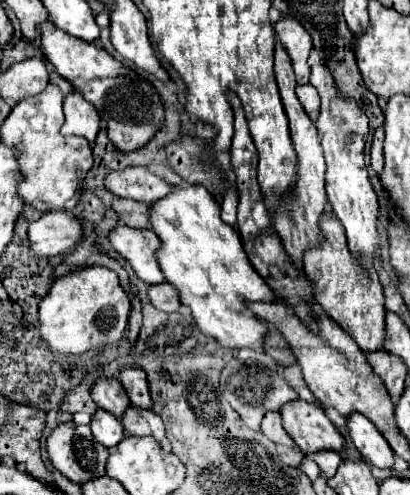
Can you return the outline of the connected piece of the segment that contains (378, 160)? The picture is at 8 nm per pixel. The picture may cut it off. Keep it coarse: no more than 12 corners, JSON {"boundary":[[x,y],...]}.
{"boundary":[[377,128],[371,144],[371,168],[383,170],[383,128]]}

